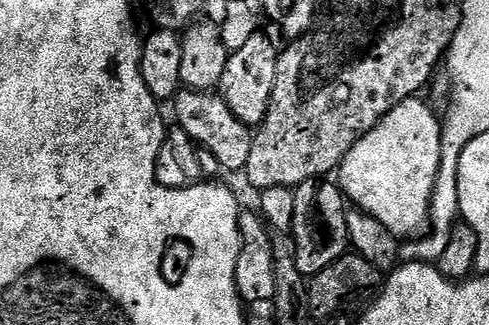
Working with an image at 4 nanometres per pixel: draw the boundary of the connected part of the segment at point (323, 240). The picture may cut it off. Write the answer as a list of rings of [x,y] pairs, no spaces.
[[[309,179],[294,188],[296,209],[292,213],[289,234],[294,241],[296,269],[300,269],[300,273],[307,277],[313,277],[316,273],[328,269],[328,265],[347,254],[350,247],[346,221],[348,200],[337,182],[326,182],[330,181]]]

